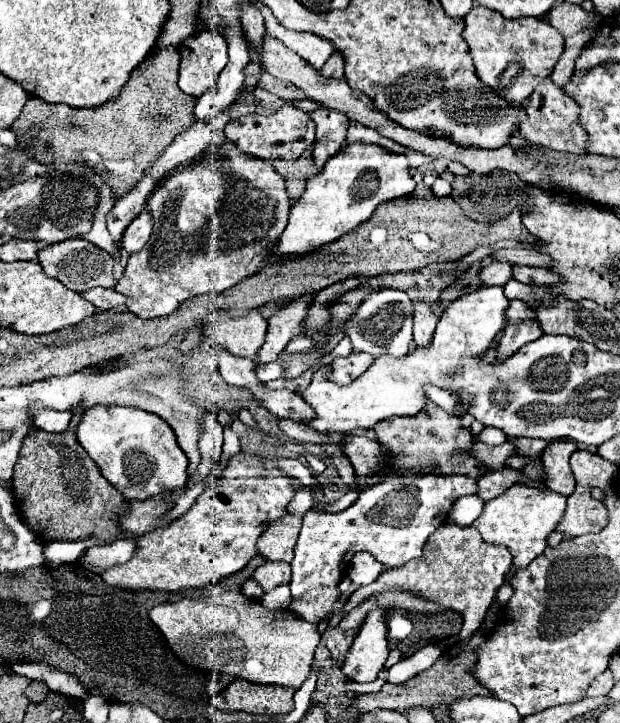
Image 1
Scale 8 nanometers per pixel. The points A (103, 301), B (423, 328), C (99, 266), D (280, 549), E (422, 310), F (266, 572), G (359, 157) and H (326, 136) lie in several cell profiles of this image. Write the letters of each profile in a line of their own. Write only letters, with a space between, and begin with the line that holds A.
A
B E
C
D
F
G
H

